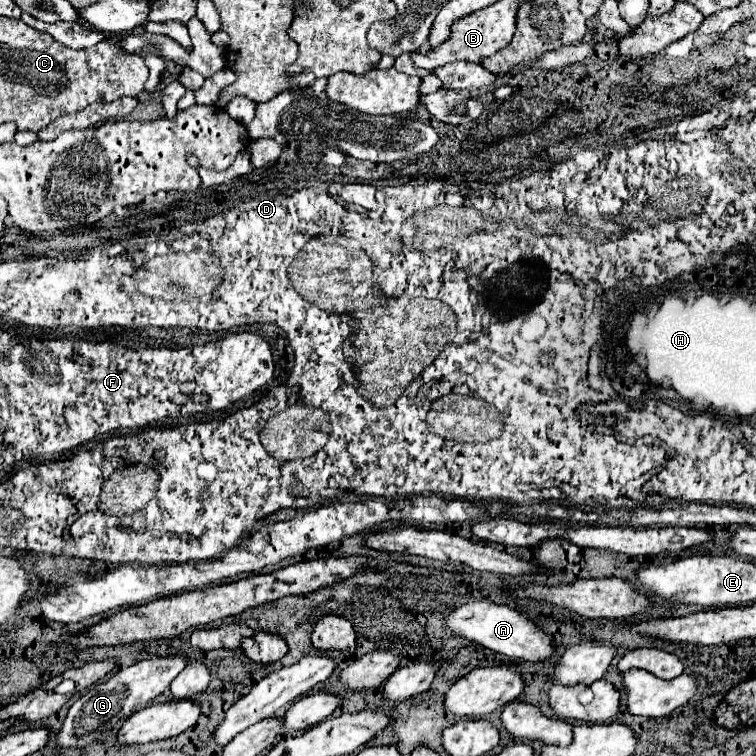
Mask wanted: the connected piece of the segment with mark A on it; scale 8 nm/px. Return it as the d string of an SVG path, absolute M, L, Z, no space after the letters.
M469 601L453 611L447 613L443 625L455 635L469 639L481 647L487 647L495 653L507 655L511 659L523 659L523 661L543 661L553 655L553 641L551 637L541 631L533 621L529 621L525 615L515 611L507 605L495 605L489 601Z

